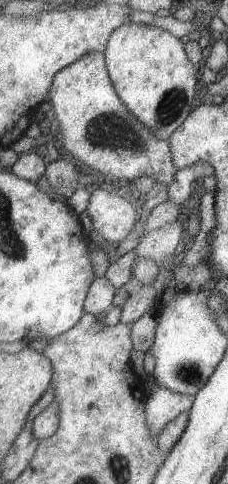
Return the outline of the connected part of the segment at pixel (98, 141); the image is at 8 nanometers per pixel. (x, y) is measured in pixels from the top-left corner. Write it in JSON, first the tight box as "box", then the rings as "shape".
{"box":[49,52,177,186],"shape":[[[89,52],[69,64],[55,75],[53,88],[49,93],[49,102],[54,109],[55,120],[58,124],[57,140],[65,157],[80,166],[85,172],[96,173],[105,178],[120,180],[121,182],[132,181],[135,178],[145,176],[155,182],[169,186],[175,182],[177,166],[173,164],[173,152],[169,148],[169,140],[159,140],[147,124],[143,124],[119,96],[114,80],[106,65],[106,56],[103,52]]]}

